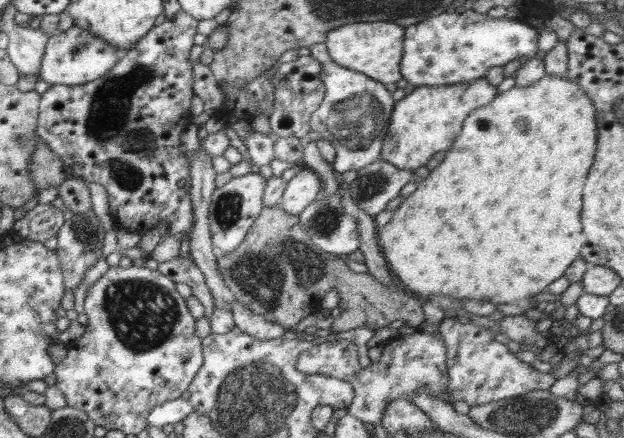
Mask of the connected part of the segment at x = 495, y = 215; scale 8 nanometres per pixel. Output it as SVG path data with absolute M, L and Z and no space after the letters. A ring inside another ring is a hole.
M545 75L541 80L527 87L513 87L507 92L472 110L463 121L459 136L446 150L447 156L441 164L417 186L417 189L403 199L401 205L393 211L393 216L381 228L377 229L378 241L383 256L387 259L393 276L405 289L419 299L425 300L431 294L451 296L459 301L475 299L488 301L493 305L510 304L516 301L529 300L535 294L546 291L547 286L561 278L576 258L580 257L584 234L581 232L581 196L585 176L591 168L595 150L597 150L598 124L593 101L583 93L576 82L559 75Z

